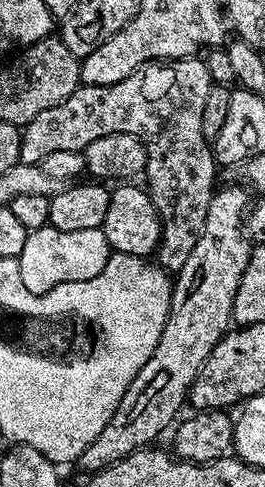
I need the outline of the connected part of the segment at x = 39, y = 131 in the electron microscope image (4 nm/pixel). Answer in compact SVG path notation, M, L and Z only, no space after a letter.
M199 58L142 64L133 70L133 74L129 74L129 78L121 78L121 82L113 82L113 86L83 84L76 92L69 94L65 102L37 114L33 122L22 125L19 163L42 165L43 159L57 150L82 152L89 146L89 142L93 142L93 138L105 138L105 134L133 134L141 138L147 151L145 187L150 192L153 206L157 206L157 214L163 223L157 263L168 273L177 273L181 266L185 266L193 246L197 246L197 238L201 238L205 214L209 214L209 202L217 191L217 161L213 144L205 138L205 130L201 130L201 114L205 110L211 87L213 81L209 70Z

